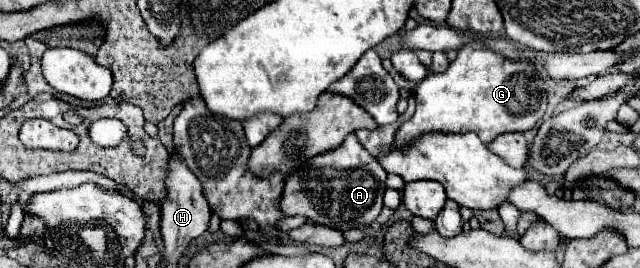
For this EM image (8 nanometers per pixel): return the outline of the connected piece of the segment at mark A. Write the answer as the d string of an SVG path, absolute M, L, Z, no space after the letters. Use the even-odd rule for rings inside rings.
M350 134L334 152L330 150L322 156L316 156L314 160L308 160L304 168L288 176L280 208L288 216L300 214L316 224L324 224L336 230L364 228L378 218L382 210L384 190L386 170L360 146L358 138ZM324 170L332 170L330 176Z

